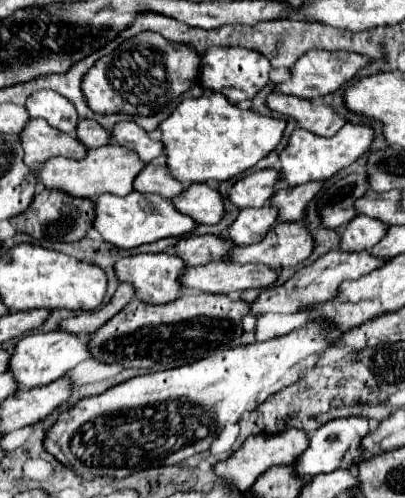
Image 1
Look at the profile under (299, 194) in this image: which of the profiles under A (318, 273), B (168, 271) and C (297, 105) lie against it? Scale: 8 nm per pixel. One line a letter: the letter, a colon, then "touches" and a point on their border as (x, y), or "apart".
A: apart
B: apart
C: apart

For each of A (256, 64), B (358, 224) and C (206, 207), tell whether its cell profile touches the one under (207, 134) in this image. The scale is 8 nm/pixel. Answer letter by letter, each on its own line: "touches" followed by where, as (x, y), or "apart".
A: touches (221, 94)
B: apart
C: touches (195, 182)

